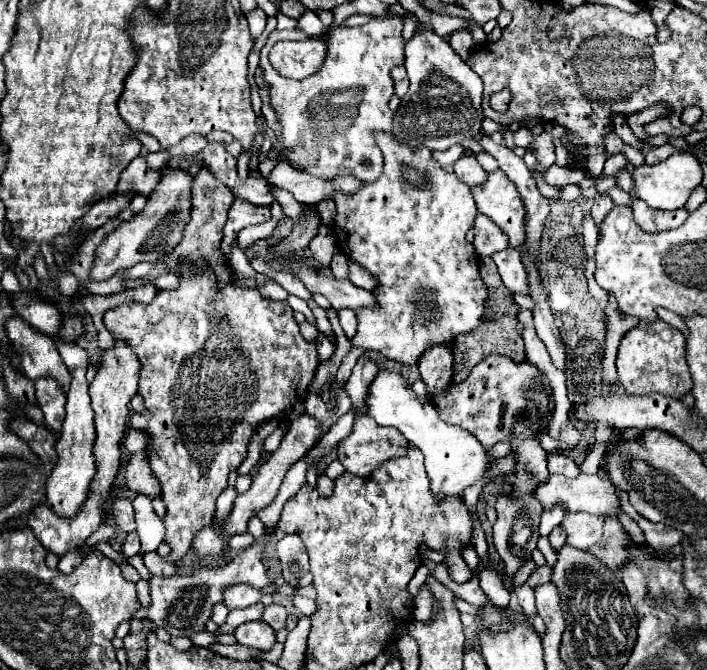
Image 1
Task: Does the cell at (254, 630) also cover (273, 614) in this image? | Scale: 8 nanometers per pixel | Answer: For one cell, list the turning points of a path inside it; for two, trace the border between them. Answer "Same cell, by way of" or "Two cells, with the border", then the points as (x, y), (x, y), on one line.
Two cells, with the border (261, 620), (264, 623), (270, 625), (270, 627), (272, 627), (272, 629), (274, 629), (274, 631), (276, 632)

